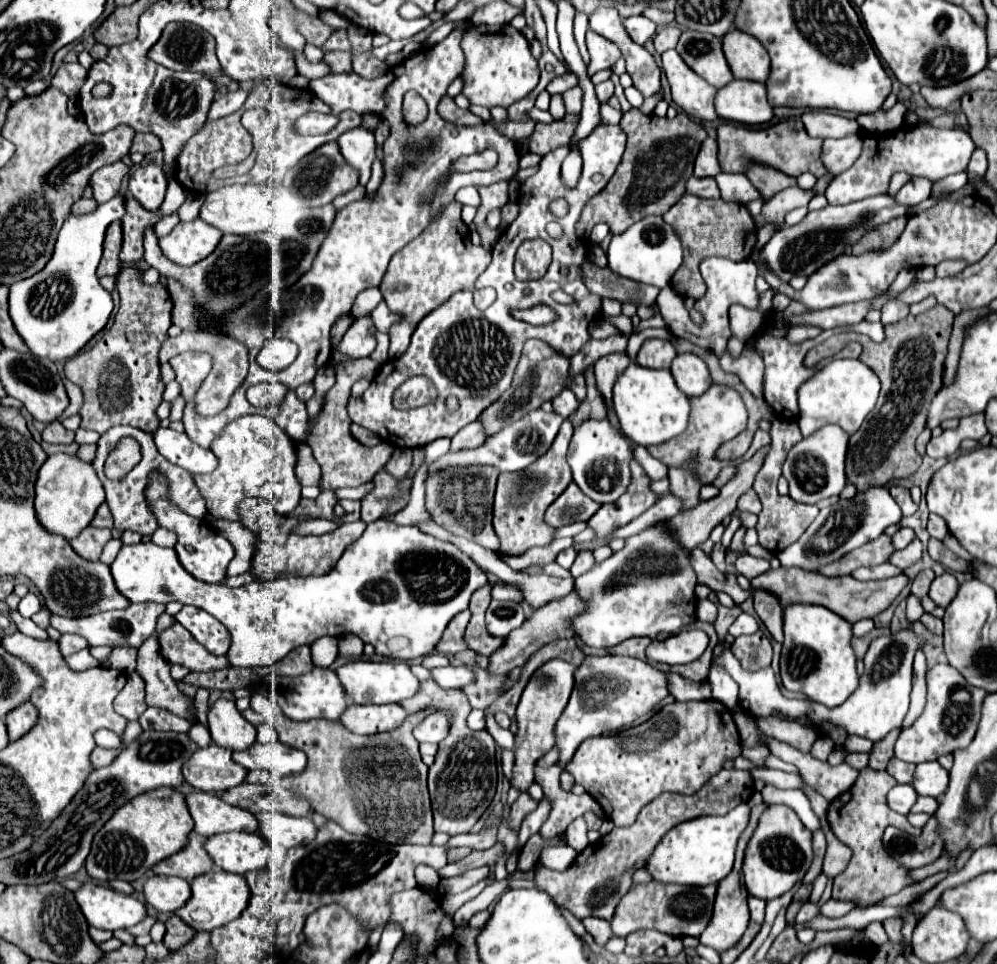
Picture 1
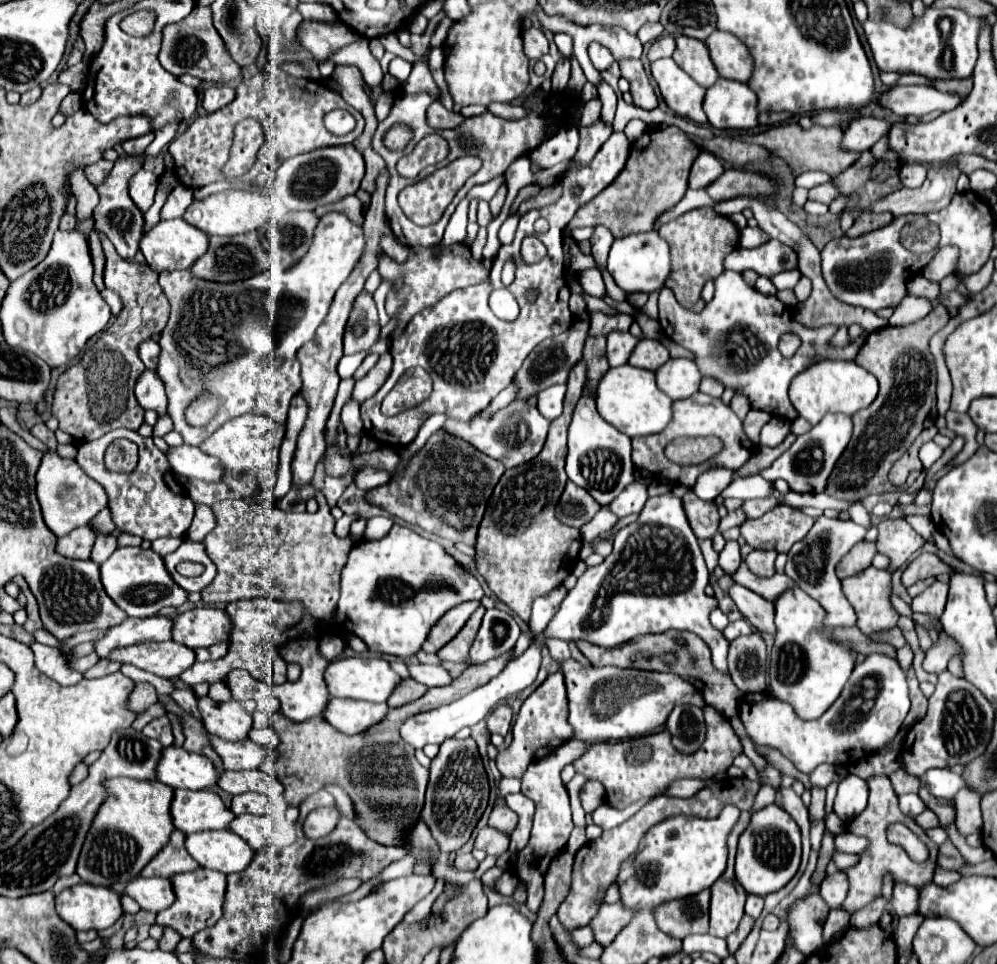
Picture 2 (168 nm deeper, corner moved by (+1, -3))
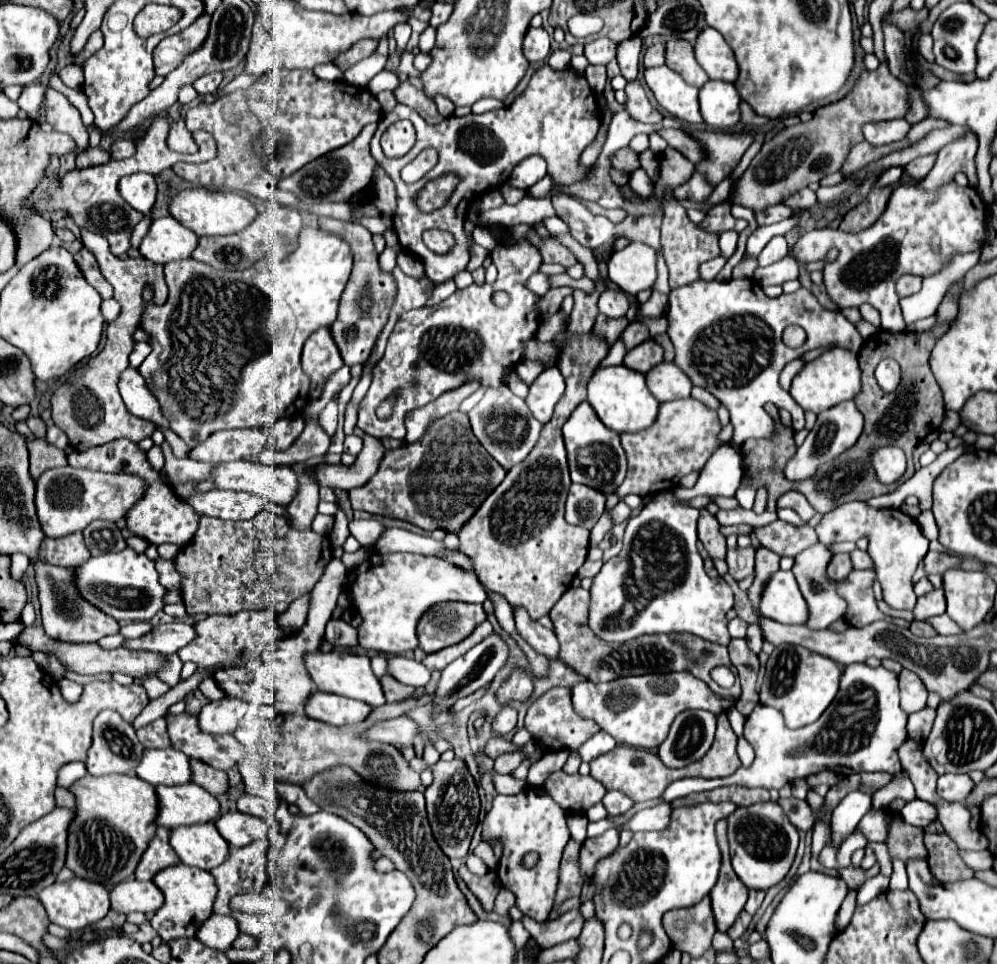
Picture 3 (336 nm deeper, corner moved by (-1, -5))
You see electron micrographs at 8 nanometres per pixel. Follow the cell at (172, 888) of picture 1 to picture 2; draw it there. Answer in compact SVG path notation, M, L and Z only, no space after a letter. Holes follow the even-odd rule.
M138 876L126 886L124 894L132 896L140 904L140 908L154 912L154 914L170 908L170 904L174 904L174 900L176 900L172 882L168 878Z

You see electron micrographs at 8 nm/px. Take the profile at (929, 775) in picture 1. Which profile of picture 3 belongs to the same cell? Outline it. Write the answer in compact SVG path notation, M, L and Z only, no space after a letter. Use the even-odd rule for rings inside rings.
M944 774L938 778L938 796L950 802L964 802L974 790L968 774Z

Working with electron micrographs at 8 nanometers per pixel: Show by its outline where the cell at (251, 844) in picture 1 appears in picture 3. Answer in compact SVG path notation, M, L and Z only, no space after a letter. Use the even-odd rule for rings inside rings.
M214 822L178 826L170 830L170 846L180 862L202 870L212 870L228 858L228 842L218 834Z

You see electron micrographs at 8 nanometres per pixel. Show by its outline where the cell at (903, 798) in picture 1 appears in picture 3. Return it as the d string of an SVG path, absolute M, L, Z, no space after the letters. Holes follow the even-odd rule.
M912 800L912 802L906 802L906 806L900 810L904 822L912 824L912 826L918 826L918 828L926 828L930 822L936 820L936 806L932 806L930 802L924 802L924 800Z

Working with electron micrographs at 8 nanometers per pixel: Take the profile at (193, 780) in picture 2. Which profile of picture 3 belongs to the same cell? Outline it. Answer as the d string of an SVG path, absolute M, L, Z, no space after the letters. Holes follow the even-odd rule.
M166 748L166 750L144 750L140 764L136 766L138 778L146 780L152 786L166 784L166 786L176 786L176 784L186 784L190 782L190 760L186 754Z

